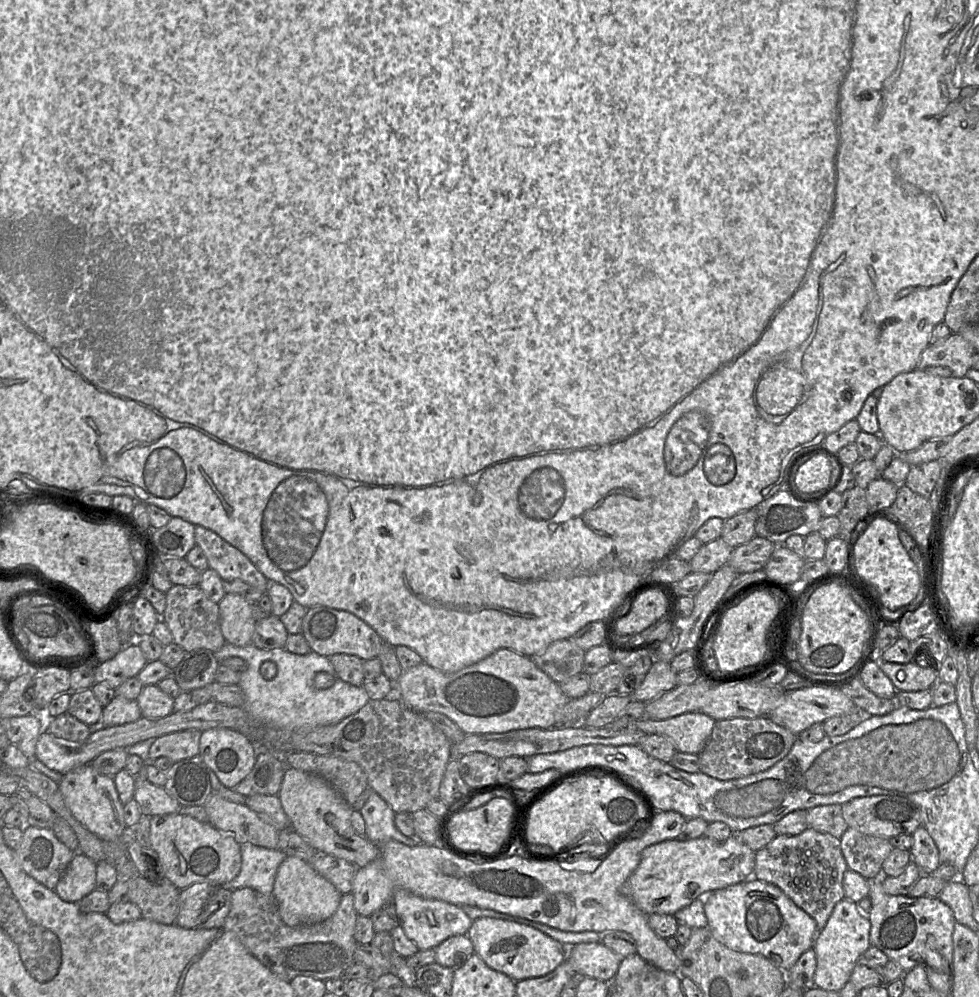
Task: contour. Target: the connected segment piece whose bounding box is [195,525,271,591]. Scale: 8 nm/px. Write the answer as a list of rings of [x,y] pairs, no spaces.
[[[201,525],[195,526],[195,542],[204,552],[209,568],[215,570],[223,581],[240,579],[261,591],[267,591],[271,582],[256,568],[256,566],[240,550],[226,542],[215,532]]]

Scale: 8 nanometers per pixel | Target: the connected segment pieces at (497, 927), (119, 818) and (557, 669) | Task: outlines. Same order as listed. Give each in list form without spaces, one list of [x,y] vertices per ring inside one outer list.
[[[491,917],[475,919],[468,932],[474,952],[492,969],[514,981],[545,976],[567,960],[567,948],[531,926]]]
[[[86,764],[64,774],[58,785],[67,807],[84,827],[106,841],[118,841],[126,825],[123,804],[112,776],[101,774]]]
[[[570,640],[551,643],[542,653],[530,657],[532,661],[556,683],[562,683],[583,671],[585,651]]]

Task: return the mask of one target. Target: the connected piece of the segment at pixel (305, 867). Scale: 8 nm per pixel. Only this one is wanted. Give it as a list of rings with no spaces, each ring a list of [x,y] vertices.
[[[286,856],[280,864],[273,886],[275,898],[282,921],[291,927],[322,922],[331,917],[339,907],[342,894],[312,865],[295,856]]]

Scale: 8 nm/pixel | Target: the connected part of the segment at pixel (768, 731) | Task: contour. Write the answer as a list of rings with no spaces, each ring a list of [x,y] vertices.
[[[768,716],[717,720],[710,738],[698,754],[700,771],[719,780],[732,780],[767,770],[789,753],[797,738]]]

